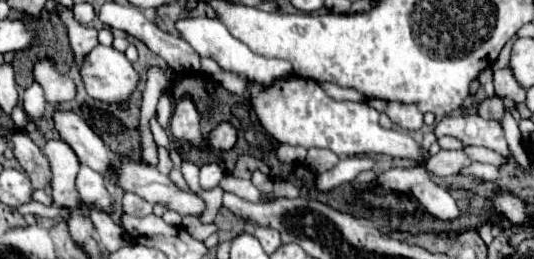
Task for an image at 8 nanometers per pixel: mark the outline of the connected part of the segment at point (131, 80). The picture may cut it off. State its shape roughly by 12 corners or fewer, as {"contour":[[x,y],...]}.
{"contour":[[95,46],[79,68],[89,96],[127,100],[137,72],[123,52]]}

